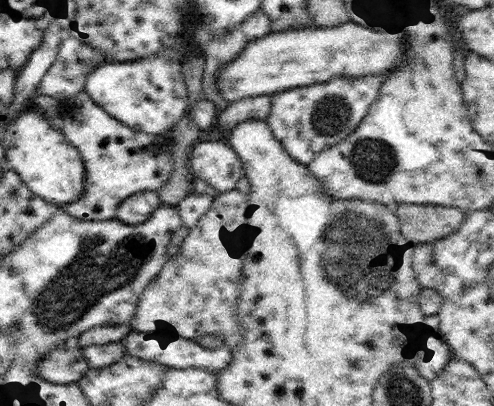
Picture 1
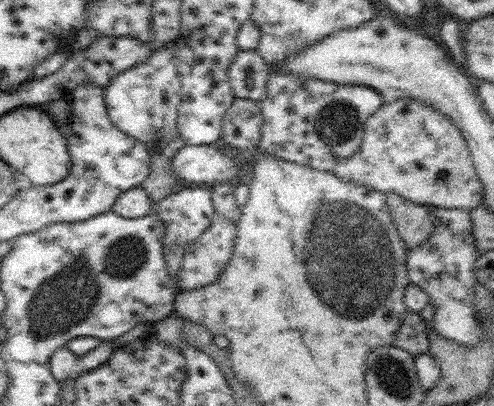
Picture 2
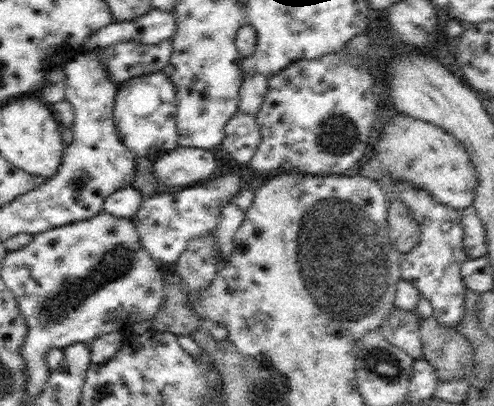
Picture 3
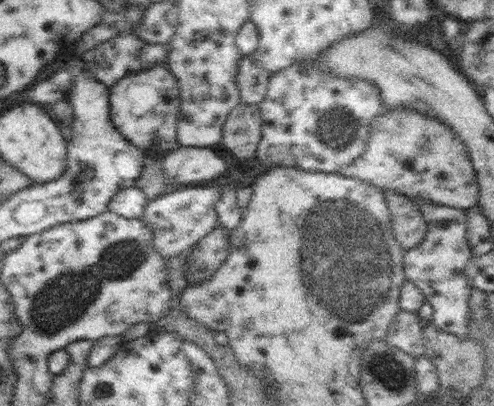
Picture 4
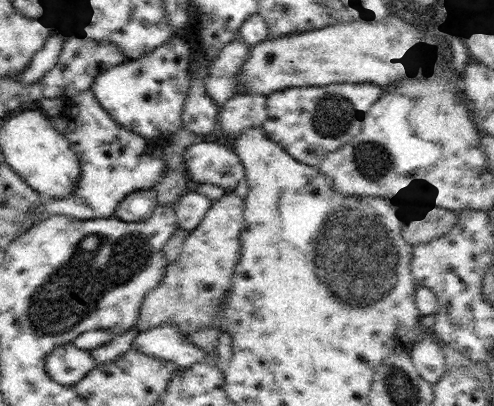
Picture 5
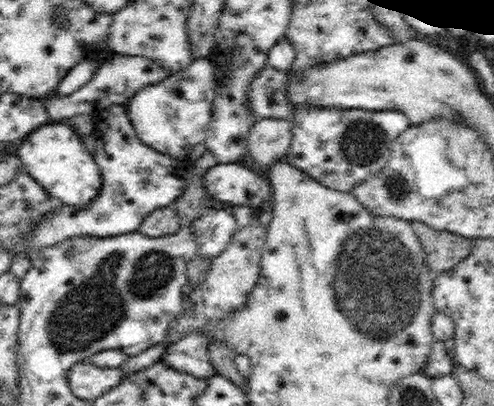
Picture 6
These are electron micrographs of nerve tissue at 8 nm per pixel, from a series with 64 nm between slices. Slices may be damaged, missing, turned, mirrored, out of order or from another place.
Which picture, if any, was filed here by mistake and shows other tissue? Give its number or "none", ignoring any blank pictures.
none

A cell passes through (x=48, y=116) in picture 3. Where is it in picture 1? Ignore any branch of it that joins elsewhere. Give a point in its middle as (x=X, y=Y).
(x=53, y=169)

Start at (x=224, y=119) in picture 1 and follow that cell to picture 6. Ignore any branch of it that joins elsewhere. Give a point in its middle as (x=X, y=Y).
(x=270, y=143)

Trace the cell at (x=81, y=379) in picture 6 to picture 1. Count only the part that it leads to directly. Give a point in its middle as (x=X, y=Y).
(x=65, y=366)

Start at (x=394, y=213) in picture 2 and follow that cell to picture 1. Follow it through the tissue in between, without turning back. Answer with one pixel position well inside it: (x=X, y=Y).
(x=421, y=225)

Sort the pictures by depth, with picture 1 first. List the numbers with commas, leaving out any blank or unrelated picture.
1, 5, 6, 2, 4, 3

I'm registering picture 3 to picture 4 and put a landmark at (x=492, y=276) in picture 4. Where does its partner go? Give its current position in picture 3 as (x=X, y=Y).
(x=492, y=276)

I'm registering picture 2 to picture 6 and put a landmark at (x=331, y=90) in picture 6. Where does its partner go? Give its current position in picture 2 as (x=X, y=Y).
(x=302, y=66)

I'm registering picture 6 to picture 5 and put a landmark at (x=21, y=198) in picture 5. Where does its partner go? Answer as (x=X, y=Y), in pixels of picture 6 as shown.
(x=46, y=213)

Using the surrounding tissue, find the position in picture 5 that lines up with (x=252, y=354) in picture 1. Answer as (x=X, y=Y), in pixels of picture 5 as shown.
(x=252, y=354)

